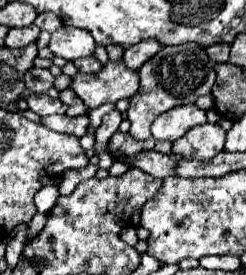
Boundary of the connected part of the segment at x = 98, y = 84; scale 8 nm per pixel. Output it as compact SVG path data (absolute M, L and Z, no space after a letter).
M108 60L102 70L94 74L78 72L72 78L70 88L90 110L106 102L116 104L120 98L132 98L132 94L136 94L138 70L130 70L122 60Z

